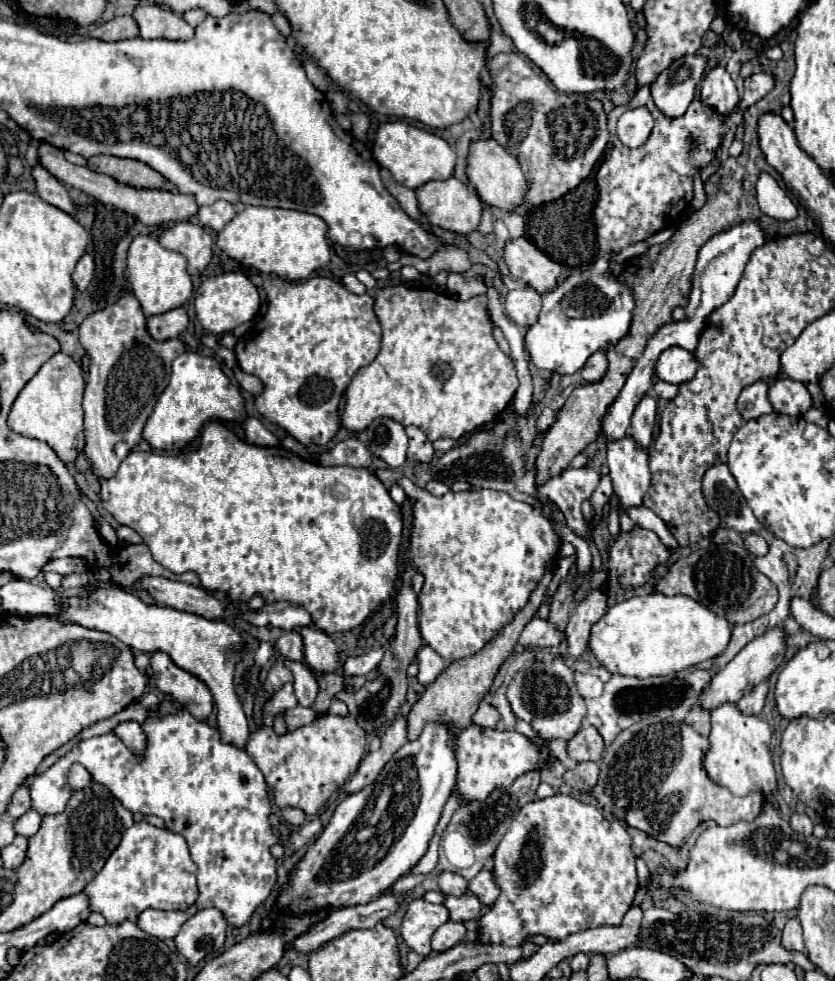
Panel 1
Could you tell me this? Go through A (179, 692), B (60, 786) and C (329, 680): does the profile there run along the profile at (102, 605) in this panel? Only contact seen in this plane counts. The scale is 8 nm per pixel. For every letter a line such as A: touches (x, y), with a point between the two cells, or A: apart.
A: touches (188, 672)
B: touches (228, 742)
C: apart

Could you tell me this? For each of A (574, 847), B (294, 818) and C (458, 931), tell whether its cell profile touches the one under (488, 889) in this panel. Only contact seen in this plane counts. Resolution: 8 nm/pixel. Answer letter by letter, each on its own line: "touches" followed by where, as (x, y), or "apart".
A: touches (496, 885)
B: apart
C: apart

